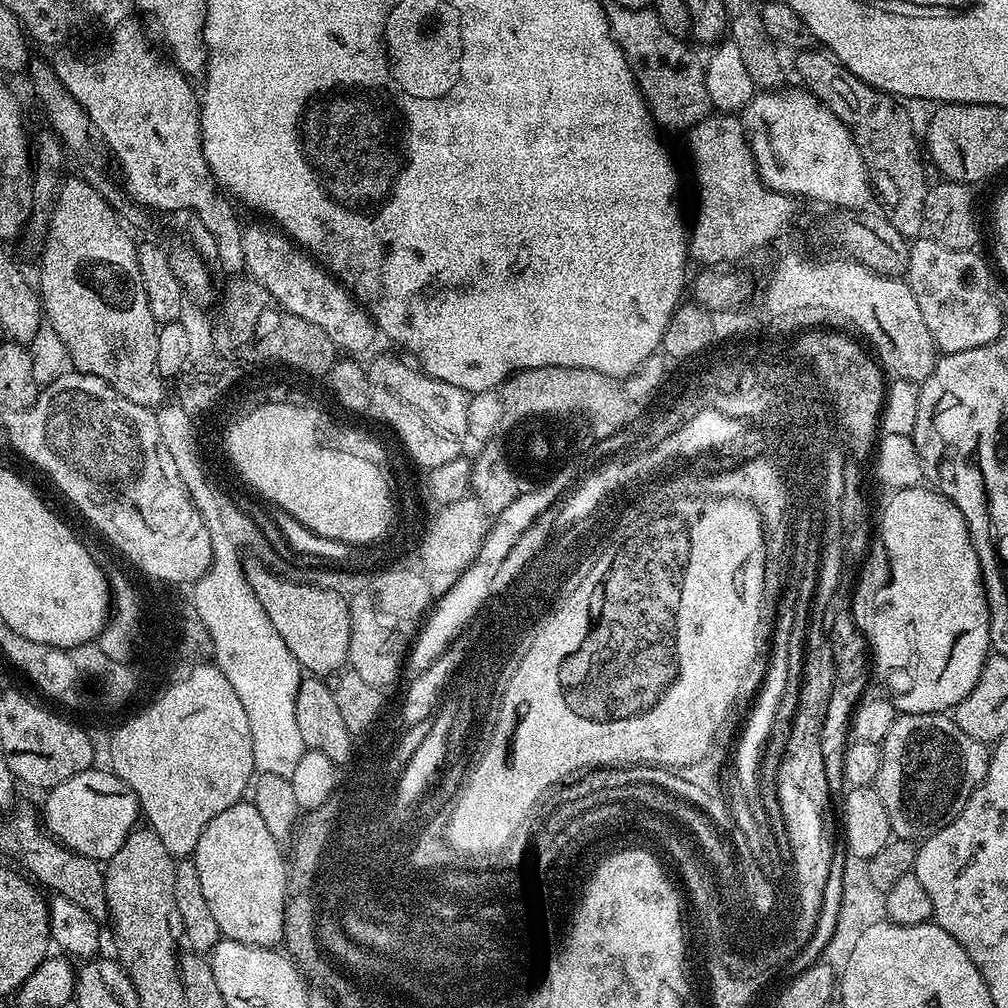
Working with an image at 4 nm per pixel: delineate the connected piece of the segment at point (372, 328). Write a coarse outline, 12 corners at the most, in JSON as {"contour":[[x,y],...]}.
{"contour":[[245,223],[244,272],[352,356],[368,309],[271,223]]}

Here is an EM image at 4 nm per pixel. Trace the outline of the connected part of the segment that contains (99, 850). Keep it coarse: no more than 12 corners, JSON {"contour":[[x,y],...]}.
{"contour":[[91,767],[47,789],[42,824],[97,862],[118,854],[140,803]]}

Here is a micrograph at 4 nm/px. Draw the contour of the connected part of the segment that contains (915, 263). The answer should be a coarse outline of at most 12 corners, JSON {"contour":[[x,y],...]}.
{"contour":[[911,241],[906,282],[941,353],[1006,326],[978,253]]}

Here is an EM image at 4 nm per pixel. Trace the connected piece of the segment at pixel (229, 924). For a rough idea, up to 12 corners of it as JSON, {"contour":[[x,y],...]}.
{"contour":[[252,802],[194,859],[221,937],[276,948],[289,865]]}

